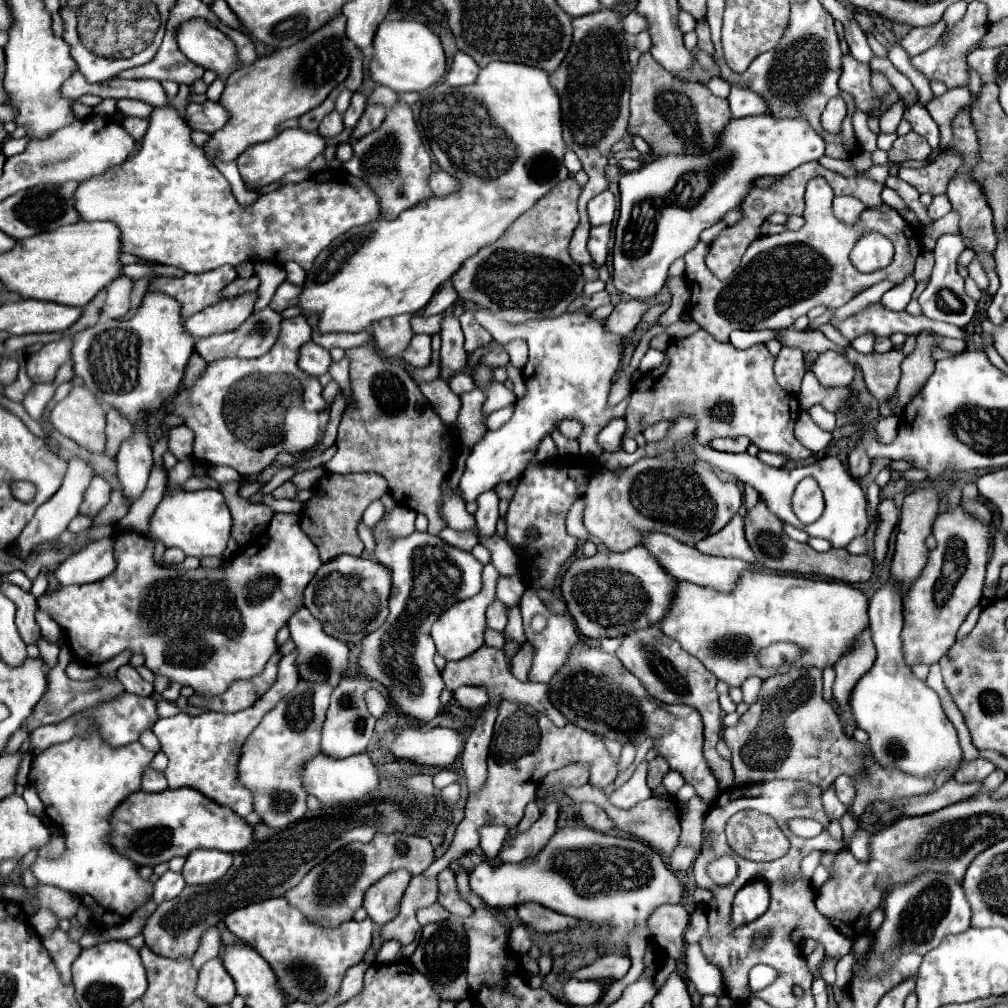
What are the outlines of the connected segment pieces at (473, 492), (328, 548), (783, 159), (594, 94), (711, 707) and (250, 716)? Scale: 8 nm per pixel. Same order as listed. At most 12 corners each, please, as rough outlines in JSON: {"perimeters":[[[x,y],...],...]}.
{"perimeters":[[[586,309],[519,325],[498,343],[526,339],[526,395],[472,448],[464,501],[520,477],[562,419],[586,455],[614,417],[626,339]],[[326,473],[300,511],[326,563],[362,555],[358,521],[388,491],[378,473]],[[732,119],[620,177],[614,287],[654,297],[764,175],[824,155],[806,121]],[[612,9],[576,17],[550,75],[562,137],[588,183],[570,253],[586,249],[586,205],[628,127],[628,45]],[[658,625],[632,631],[616,651],[644,689],[698,709],[704,757],[720,789],[716,675]],[[296,651],[274,685],[238,713],[180,713],[152,731],[168,789],[192,787],[240,817],[242,745],[298,685]]]}

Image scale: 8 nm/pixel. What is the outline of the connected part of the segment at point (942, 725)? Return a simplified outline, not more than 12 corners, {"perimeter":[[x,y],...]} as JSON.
{"perimeter":[[902,587],[870,599],[878,659],[852,691],[878,765],[956,771],[956,729],[902,663]]}

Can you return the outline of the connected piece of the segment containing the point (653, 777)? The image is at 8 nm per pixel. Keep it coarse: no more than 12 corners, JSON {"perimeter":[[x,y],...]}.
{"perimeter":[[656,757],[648,767],[648,787],[656,789],[662,783],[668,763]]}

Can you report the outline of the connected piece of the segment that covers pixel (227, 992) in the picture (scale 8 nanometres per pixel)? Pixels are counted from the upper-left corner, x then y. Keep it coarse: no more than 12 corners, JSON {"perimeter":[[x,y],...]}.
{"perimeter":[[220,957],[198,975],[196,995],[208,1005],[230,1003],[236,985]]}

